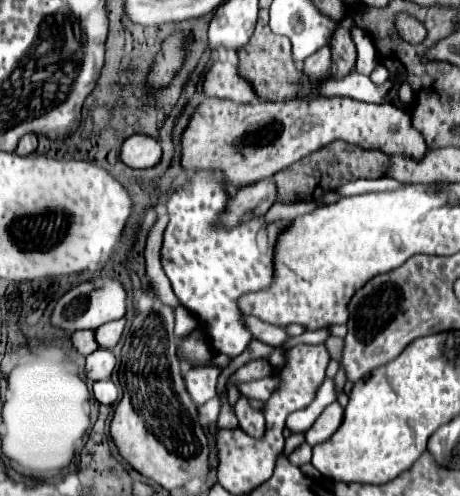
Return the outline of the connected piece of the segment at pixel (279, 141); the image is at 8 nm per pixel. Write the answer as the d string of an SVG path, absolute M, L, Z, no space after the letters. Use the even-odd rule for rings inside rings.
M203 97L181 133L181 165L185 171L219 169L223 181L227 181L227 185L231 183L231 189L241 189L265 177L273 177L277 171L335 139L363 149L421 157L427 153L427 145L423 135L413 128L409 113L390 102L367 104L351 97L317 97L313 101L291 99L283 103L263 101L243 105L227 99Z

